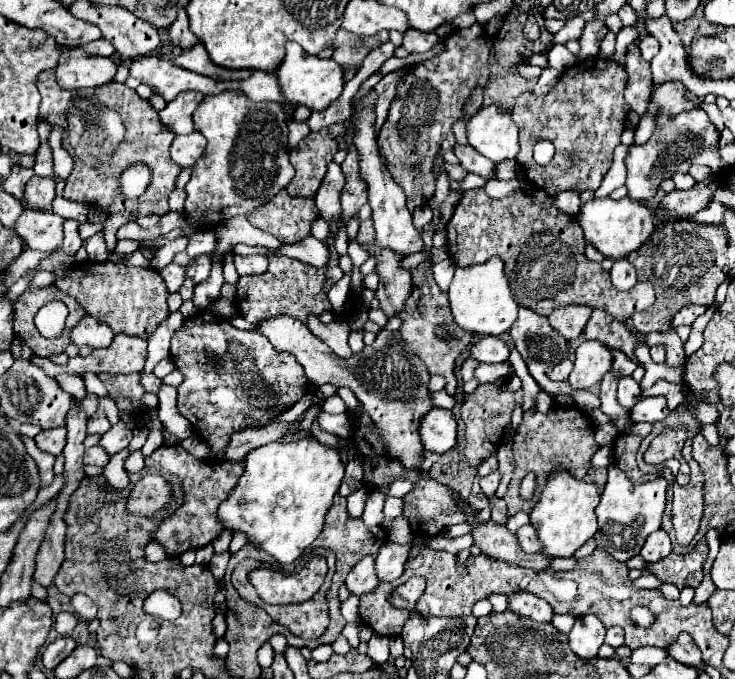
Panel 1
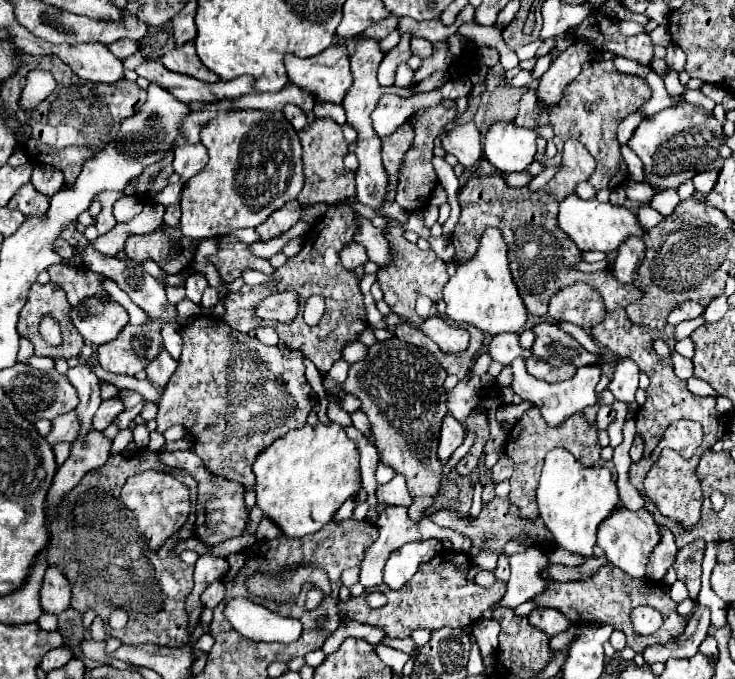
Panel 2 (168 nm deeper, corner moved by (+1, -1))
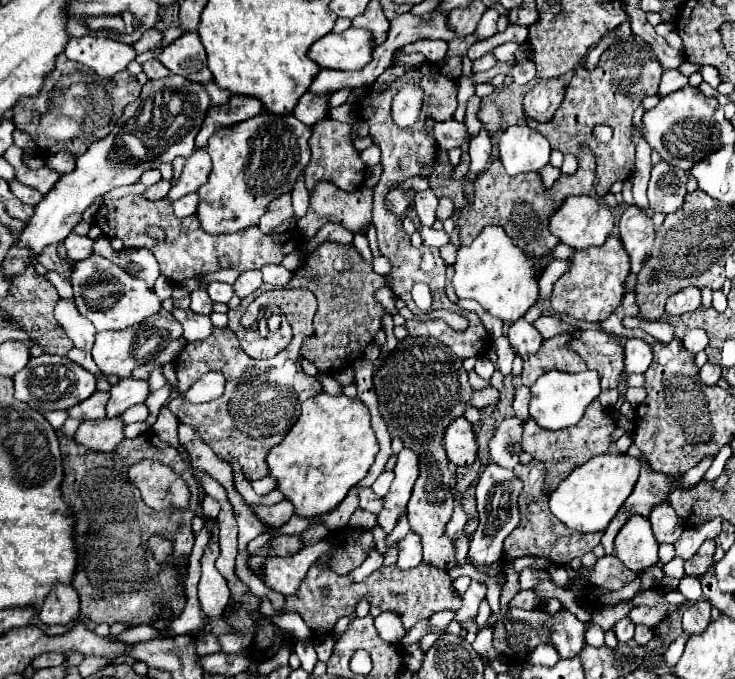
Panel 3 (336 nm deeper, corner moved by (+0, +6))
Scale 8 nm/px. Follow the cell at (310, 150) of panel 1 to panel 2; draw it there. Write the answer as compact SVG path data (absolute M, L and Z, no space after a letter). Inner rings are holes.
M316 118L304 130L300 130L298 136L304 148L304 174L306 174L306 184L298 196L298 202L302 206L312 206L318 202L334 204L340 198L356 196L354 172L348 172L344 168L344 156L348 154L348 144L342 136L342 128L330 118Z

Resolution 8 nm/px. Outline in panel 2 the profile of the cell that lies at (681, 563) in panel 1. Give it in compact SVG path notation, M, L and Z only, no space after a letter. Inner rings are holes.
M696 540L696 542L684 546L682 550L678 550L678 556L674 562L674 570L678 574L678 580L682 580L688 586L692 600L696 600L698 592L700 592L702 558L704 558L704 540Z

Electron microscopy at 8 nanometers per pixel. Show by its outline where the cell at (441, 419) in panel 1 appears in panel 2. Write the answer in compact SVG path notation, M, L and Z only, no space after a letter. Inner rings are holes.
M446 416L442 422L442 432L440 432L440 446L438 446L438 456L442 460L442 464L446 464L450 460L450 456L454 454L454 450L464 442L464 426L454 418L454 416Z

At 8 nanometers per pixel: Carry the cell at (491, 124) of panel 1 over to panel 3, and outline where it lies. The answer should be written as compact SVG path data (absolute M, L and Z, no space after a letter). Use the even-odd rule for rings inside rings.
M527 125L507 127L499 137L499 159L509 175L539 171L549 163L549 141Z

